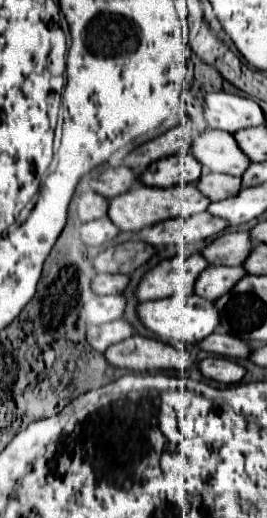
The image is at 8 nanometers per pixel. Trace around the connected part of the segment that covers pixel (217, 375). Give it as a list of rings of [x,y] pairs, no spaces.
[[[208,357],[200,361],[200,371],[204,377],[214,379],[218,383],[226,383],[226,385],[238,383],[246,375],[246,369],[242,365],[224,357]]]

